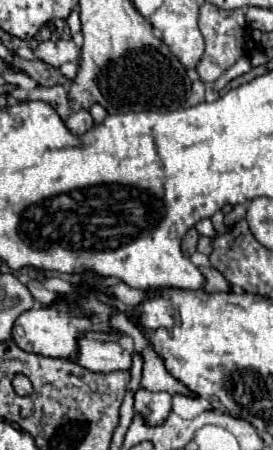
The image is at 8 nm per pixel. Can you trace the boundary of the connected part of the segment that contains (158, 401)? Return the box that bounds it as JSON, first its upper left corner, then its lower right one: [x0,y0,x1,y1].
[135,389,171,425]

